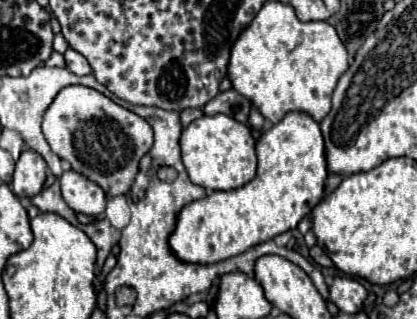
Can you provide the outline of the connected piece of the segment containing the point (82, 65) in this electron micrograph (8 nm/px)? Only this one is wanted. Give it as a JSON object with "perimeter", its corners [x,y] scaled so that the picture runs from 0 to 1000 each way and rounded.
{"perimeter":[[[163,150],[163,157],[153,163],[153,182],[158,182],[158,213],[163,213],[168,226],[177,226],[177,232],[187,232],[187,238],[206,238],[206,232],[221,226],[211,188],[206,188],[197,169],[187,169],[182,157]]]}

